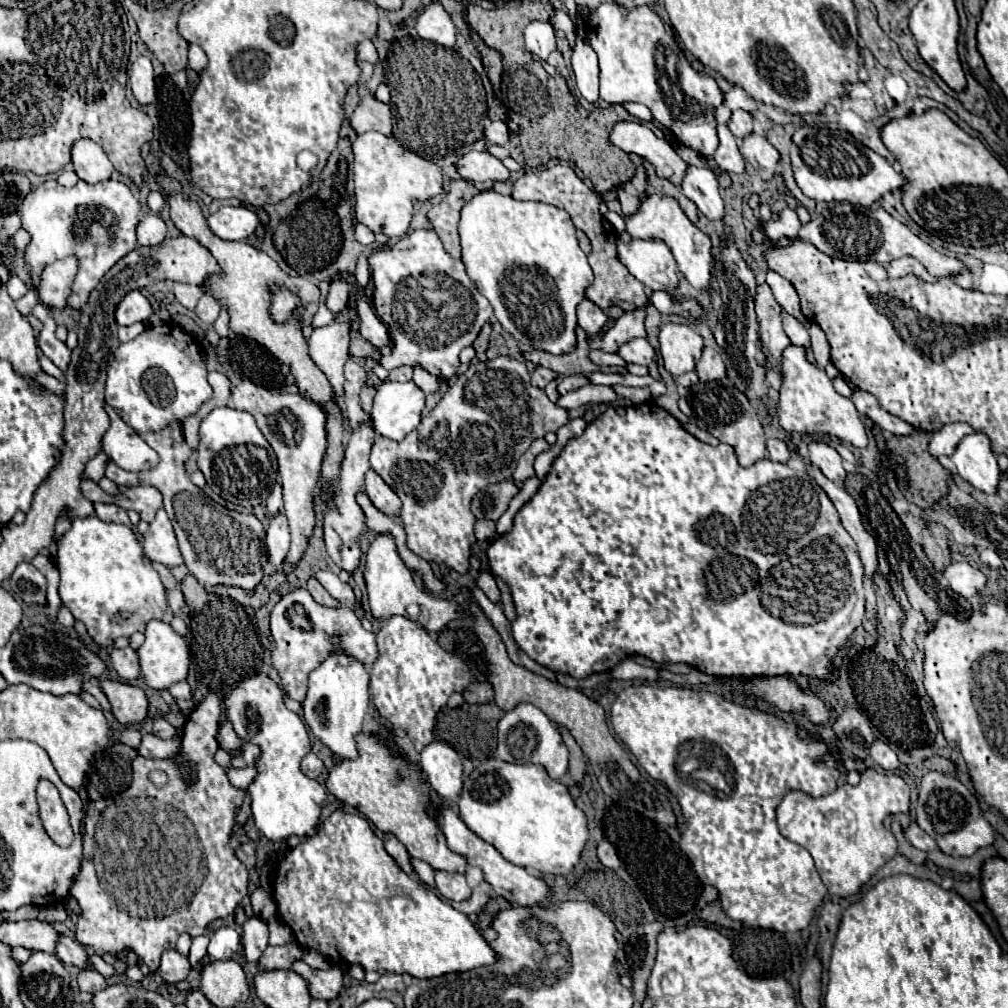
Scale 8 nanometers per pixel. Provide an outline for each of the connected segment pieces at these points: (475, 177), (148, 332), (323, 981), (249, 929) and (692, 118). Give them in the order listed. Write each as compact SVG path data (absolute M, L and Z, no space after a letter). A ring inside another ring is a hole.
M469 151L461 155L455 163L457 173L469 183L493 183L493 181L507 181L509 171L507 167L489 153Z
M171 323L149 327L133 341L121 343L107 371L105 401L139 433L161 431L175 419L183 421L197 413L199 405L207 401L211 393L205 353L187 331Z
M295 961L291 969L295 973L299 973L307 981L309 995L313 999L333 1001L345 989L345 983L343 983L345 973L339 967L331 967L331 969L325 969L325 971L317 971L317 969L311 969L303 961Z
M249 917L245 921L243 933L241 933L241 943L243 943L243 949L245 949L247 961L253 961L253 963L259 961L261 953L269 945L267 937L269 937L269 931L267 931L265 921L261 921L259 917Z
M611 1L601 3L597 9L591 11L589 17L589 31L587 41L599 55L599 81L601 81L601 99L605 103L643 103L651 109L657 123L673 131L673 135L689 149L703 153L703 157L711 157L717 149L717 121L715 121L715 107L721 105L723 93L717 87L715 79L711 79L705 71L699 71L687 61L683 49L675 41L673 35L669 35L663 27L663 21L651 7L637 7L631 11L625 11ZM671 73L677 73L679 87L683 91L683 99L671 97Z

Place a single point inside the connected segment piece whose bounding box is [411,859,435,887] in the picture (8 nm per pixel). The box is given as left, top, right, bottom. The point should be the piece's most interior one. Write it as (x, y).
(425, 873)

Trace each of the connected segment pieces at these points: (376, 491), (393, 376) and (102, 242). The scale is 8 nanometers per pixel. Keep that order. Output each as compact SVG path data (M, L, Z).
M369 469L365 475L365 491L379 511L389 517L397 517L397 513L401 511L401 499L373 469Z
M407 365L389 371L389 377L387 377L387 381L411 381L411 379L413 379L413 369Z
M107 179L95 185L79 181L71 189L57 181L45 181L25 197L21 213L21 227L31 235L31 243L25 249L25 261L29 263L35 283L47 263L77 255L79 271L69 297L69 307L85 305L99 279L137 245L135 227L139 221L139 201L123 181Z

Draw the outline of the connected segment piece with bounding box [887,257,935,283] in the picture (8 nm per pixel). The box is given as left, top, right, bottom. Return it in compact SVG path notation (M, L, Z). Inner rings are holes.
M901 257L901 259L897 259L897 261L891 261L889 265L887 265L887 273L889 273L889 277L905 277L905 275L915 275L915 277L919 277L919 279L923 279L923 281L935 281L927 271L925 271L925 267L919 263L919 261L915 261L913 257Z

